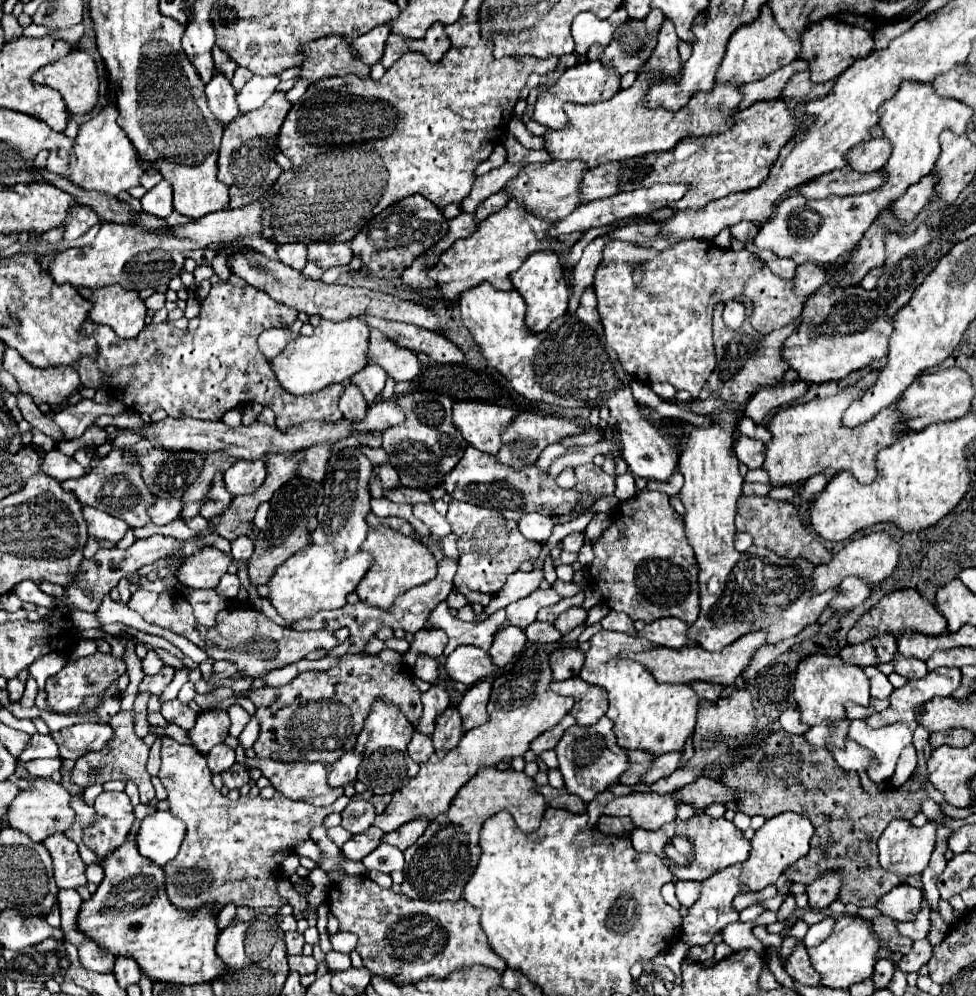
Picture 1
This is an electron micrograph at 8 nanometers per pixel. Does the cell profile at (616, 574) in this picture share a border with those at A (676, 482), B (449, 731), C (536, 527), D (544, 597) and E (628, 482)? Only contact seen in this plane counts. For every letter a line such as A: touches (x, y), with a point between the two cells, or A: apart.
A: touches (658, 491)
B: apart
C: apart
D: apart
E: touches (629, 497)

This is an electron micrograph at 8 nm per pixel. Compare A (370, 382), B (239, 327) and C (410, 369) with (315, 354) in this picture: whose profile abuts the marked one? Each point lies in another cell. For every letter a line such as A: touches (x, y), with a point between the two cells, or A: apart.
A: touches (358, 372)
B: touches (299, 394)
C: touches (367, 346)

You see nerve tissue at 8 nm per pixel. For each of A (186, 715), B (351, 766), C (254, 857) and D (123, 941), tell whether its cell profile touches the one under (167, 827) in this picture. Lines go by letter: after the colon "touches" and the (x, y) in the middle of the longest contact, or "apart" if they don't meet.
A: apart
B: apart
C: touches (182, 840)
D: touches (146, 857)

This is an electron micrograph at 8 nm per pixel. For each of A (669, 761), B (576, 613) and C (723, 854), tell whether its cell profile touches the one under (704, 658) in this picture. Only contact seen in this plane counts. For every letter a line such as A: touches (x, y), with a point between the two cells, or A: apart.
A: apart
B: apart
C: apart

